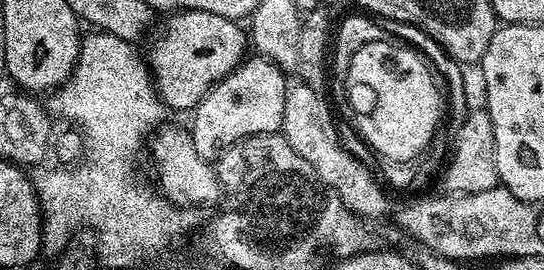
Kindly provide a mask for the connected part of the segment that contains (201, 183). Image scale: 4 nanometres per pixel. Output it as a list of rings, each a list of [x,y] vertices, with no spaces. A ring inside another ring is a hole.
[[[163,125],[157,128],[156,134],[149,140],[148,155],[154,158],[154,167],[158,170],[157,190],[177,207],[193,205],[202,209],[205,203],[214,203],[223,198],[224,188],[218,180],[217,170],[212,166],[211,160],[200,157],[196,153],[196,145],[192,145],[192,137],[185,126],[169,127]]]

